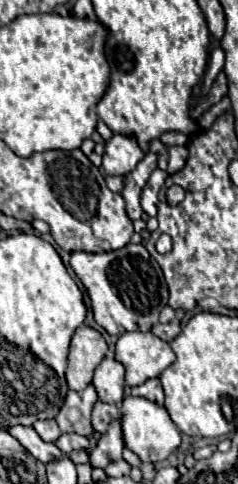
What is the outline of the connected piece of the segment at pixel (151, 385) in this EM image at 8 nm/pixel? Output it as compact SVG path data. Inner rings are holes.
M151 378L151 380L147 380L145 384L131 388L131 394L133 394L133 396L149 398L149 400L155 400L155 402L161 402L161 404L163 404L163 398L165 398L163 388L161 388L161 384L159 384L157 378Z

